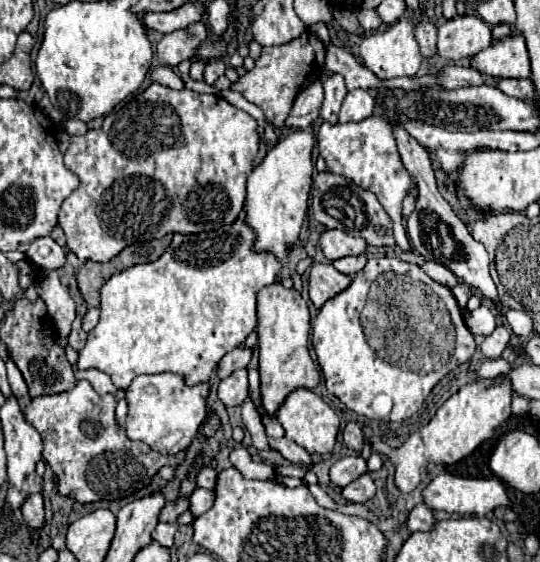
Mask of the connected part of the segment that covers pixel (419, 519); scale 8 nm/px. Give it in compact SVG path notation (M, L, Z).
M419 504L411 510L405 526L409 532L417 532L417 530L429 530L435 524L435 516L431 512L431 508L427 504Z

